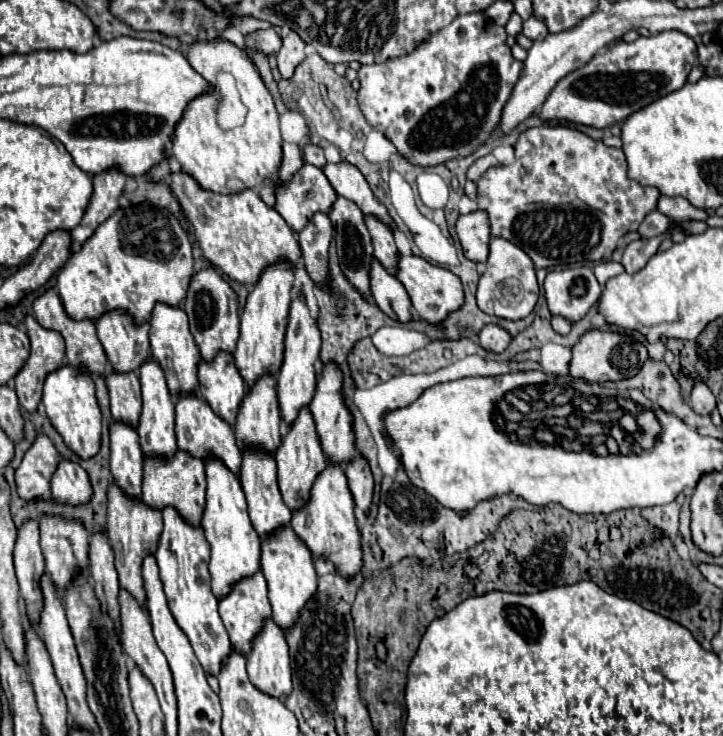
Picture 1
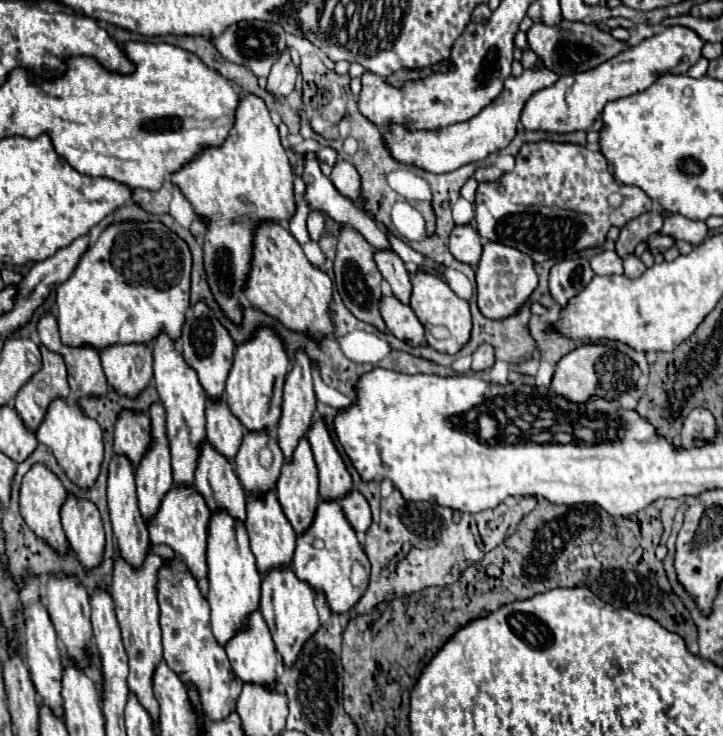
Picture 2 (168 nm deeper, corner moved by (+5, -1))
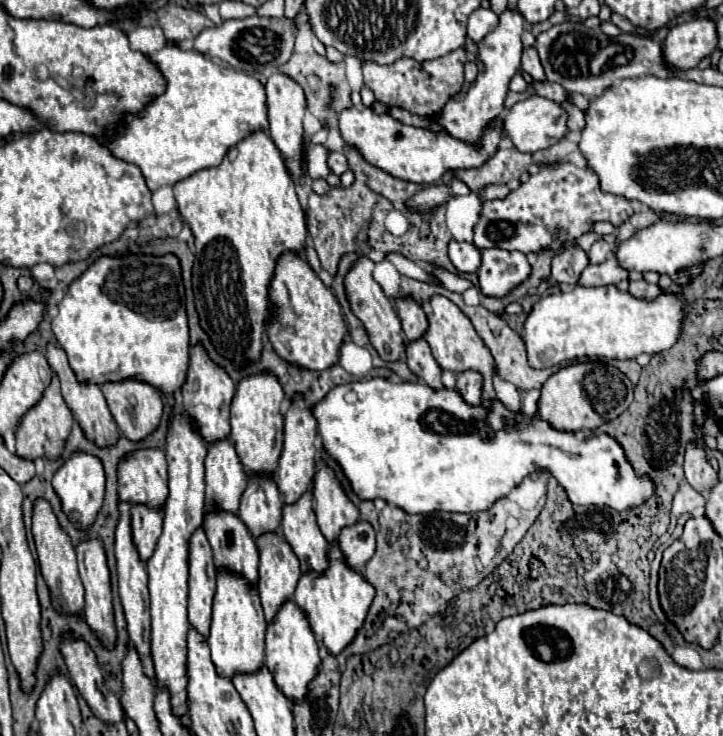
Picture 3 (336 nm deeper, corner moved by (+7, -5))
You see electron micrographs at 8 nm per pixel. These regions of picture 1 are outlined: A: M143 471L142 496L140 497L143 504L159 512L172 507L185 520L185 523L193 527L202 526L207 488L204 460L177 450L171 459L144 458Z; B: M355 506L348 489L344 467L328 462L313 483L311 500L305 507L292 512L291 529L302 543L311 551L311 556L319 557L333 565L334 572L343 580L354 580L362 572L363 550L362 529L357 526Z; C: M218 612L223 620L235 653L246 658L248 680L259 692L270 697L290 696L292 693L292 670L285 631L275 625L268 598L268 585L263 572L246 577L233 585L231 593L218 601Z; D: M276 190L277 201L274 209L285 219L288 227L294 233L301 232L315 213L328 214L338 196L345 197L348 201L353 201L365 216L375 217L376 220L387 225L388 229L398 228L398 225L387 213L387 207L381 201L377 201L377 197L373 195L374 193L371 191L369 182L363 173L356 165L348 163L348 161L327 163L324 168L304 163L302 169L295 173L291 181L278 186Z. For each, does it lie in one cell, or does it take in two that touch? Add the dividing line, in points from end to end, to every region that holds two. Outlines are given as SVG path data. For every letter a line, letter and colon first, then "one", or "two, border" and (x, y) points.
A: one
B: one
C: two, border (271, 618), (263, 624), (261, 631), (253, 639), (249, 654), (245, 657)
D: two, border (323, 168), (322, 172), (338, 195)

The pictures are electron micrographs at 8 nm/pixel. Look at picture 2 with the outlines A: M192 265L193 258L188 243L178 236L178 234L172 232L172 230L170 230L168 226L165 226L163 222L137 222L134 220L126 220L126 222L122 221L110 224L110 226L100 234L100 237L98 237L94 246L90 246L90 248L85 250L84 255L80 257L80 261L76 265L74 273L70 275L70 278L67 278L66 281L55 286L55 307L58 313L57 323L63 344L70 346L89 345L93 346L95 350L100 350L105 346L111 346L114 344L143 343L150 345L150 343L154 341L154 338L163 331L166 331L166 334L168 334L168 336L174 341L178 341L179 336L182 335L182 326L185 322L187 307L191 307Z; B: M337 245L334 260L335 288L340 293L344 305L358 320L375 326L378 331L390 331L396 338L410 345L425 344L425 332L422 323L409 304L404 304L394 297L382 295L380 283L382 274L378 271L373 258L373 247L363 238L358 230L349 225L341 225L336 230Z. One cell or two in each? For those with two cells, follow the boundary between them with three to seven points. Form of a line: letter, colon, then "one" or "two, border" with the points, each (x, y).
A: one
B: two, border (382, 295), (378, 300), (378, 310), (387, 330)

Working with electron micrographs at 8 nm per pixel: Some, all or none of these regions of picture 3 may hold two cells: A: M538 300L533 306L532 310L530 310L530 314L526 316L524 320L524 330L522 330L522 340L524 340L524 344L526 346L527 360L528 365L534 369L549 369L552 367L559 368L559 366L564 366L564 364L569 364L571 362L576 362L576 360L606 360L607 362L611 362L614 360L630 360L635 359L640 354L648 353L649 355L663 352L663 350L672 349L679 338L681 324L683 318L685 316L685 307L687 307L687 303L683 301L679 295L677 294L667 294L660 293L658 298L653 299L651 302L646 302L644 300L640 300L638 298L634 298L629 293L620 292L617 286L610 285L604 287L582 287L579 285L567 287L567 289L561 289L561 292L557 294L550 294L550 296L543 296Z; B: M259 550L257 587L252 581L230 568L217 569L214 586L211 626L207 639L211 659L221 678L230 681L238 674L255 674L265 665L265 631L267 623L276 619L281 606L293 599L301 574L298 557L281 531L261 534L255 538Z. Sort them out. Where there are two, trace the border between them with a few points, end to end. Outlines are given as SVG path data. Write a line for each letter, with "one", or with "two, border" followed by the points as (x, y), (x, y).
A: one
B: two, border (257, 587), (256, 591), (259, 602), (267, 622)

